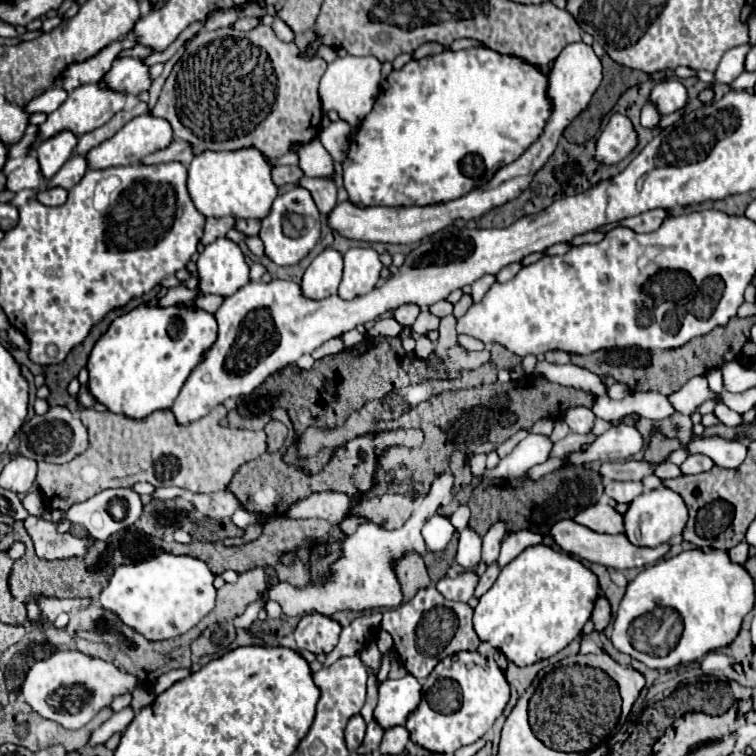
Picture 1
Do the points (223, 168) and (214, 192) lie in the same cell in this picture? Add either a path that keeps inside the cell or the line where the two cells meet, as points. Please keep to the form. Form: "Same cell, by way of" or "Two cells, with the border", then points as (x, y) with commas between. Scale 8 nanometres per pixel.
Same cell, by way of (218, 181)

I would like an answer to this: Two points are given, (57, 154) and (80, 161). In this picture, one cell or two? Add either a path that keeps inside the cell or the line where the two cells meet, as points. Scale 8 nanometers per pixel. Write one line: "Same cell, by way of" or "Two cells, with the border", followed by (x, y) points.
Two cells, with the border (47, 182), (54, 177), (54, 174), (58, 173), (58, 170), (74, 154)

